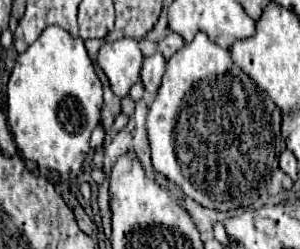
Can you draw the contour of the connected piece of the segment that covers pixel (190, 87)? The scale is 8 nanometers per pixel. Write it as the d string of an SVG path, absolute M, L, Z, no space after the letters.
M197 33L195 39L191 43L187 43L183 49L179 49L169 61L167 61L167 69L165 69L165 75L163 75L163 81L161 81L161 87L159 87L159 93L153 101L153 105L149 107L149 113L147 113L147 137L149 137L149 149L151 149L151 161L153 161L153 169L161 175L165 175L169 181L173 181L175 185L179 185L185 193L185 197L197 201L199 205L203 207L209 207L209 209L217 209L217 211L229 211L229 209L237 209L237 207L251 207L261 191L267 187L269 179L271 179L271 173L279 167L277 159L279 159L279 149L281 149L281 113L277 109L277 105L271 101L271 97L261 91L253 79L243 73L233 61L231 61L231 55L227 49L221 49L219 45L211 43L207 39L205 33Z

